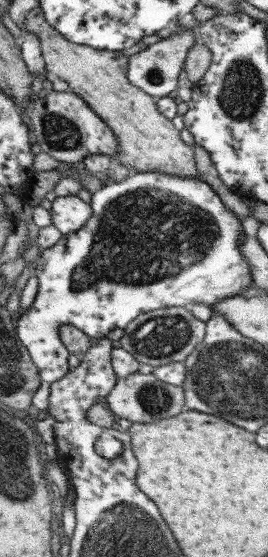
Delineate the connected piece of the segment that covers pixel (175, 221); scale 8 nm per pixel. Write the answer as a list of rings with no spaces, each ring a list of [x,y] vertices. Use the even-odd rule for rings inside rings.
[[[157,172],[137,173],[132,177],[123,179],[119,182],[109,182],[105,185],[91,191],[90,198],[91,215],[89,219],[79,228],[70,234],[63,234],[59,243],[40,253],[35,266],[35,275],[38,277],[39,287],[36,300],[32,303],[30,309],[21,309],[16,317],[18,334],[25,347],[30,351],[32,360],[39,368],[42,383],[40,389],[33,398],[32,405],[44,413],[49,406],[49,396],[51,396],[51,387],[53,383],[65,378],[73,367],[73,356],[67,347],[61,346],[60,327],[65,324],[73,324],[80,329],[85,335],[95,338],[103,338],[111,329],[123,329],[132,319],[135,319],[140,313],[147,313],[154,309],[162,307],[191,307],[194,303],[203,303],[203,305],[213,305],[222,299],[237,295],[245,291],[252,285],[252,275],[250,274],[247,260],[240,252],[240,239],[242,239],[243,228],[241,220],[233,214],[217,196],[217,193],[211,190],[211,187],[199,178],[182,178],[178,175],[167,175]]]

